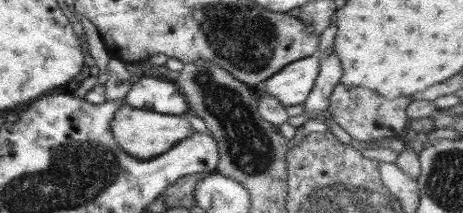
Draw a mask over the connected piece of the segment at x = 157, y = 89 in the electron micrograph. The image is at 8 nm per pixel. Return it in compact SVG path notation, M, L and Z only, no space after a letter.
M154 77L140 78L125 95L124 101L136 109L168 116L184 116L190 112L187 101L175 83Z

